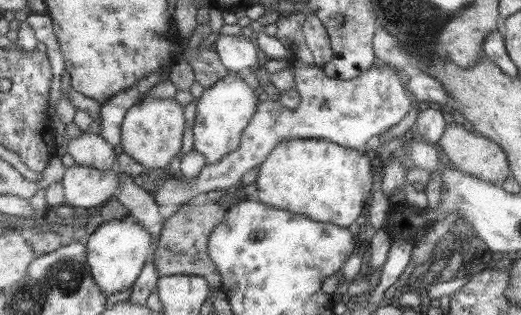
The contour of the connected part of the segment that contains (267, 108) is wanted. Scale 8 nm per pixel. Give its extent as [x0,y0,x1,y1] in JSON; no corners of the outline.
[153,60,414,205]

